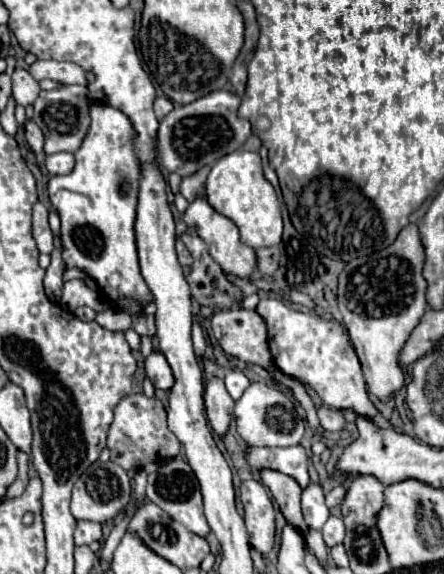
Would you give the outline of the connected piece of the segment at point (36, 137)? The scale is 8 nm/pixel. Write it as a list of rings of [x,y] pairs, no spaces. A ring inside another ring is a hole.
[[[26,121],[26,141],[34,155],[40,155],[44,151],[44,135],[34,121]]]

